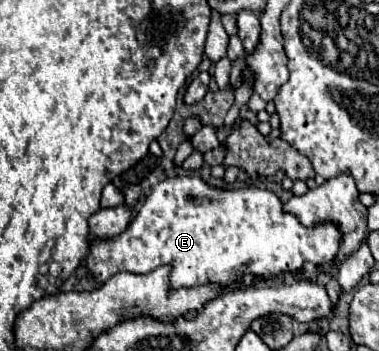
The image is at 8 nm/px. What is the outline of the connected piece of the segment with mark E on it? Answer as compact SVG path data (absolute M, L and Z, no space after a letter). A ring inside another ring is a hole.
M170 177L152 187L146 203L138 211L130 227L112 239L96 239L90 243L88 253L88 273L104 283L110 275L118 271L130 273L150 273L160 265L172 265L170 283L174 289L196 287L204 283L232 283L236 277L254 273L258 277L278 275L280 271L300 271L304 261L324 263L334 261L340 247L340 231L332 223L304 227L294 215L282 211L282 201L266 189L246 187L236 191L214 189L200 181L198 177Z

